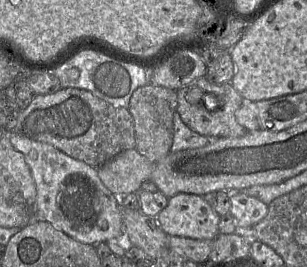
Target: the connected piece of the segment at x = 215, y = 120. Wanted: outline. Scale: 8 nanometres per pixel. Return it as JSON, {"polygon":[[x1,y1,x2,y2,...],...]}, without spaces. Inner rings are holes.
{"polygon":[[204,76,191,81,176,92,176,112,180,115,185,125,198,134,209,138,232,138,241,137,247,132,246,129,237,122,235,117,235,113,244,103,244,99,232,86,231,81,217,84],[193,89,201,89,204,91,201,100,196,104,191,104,186,100,186,95]]}

